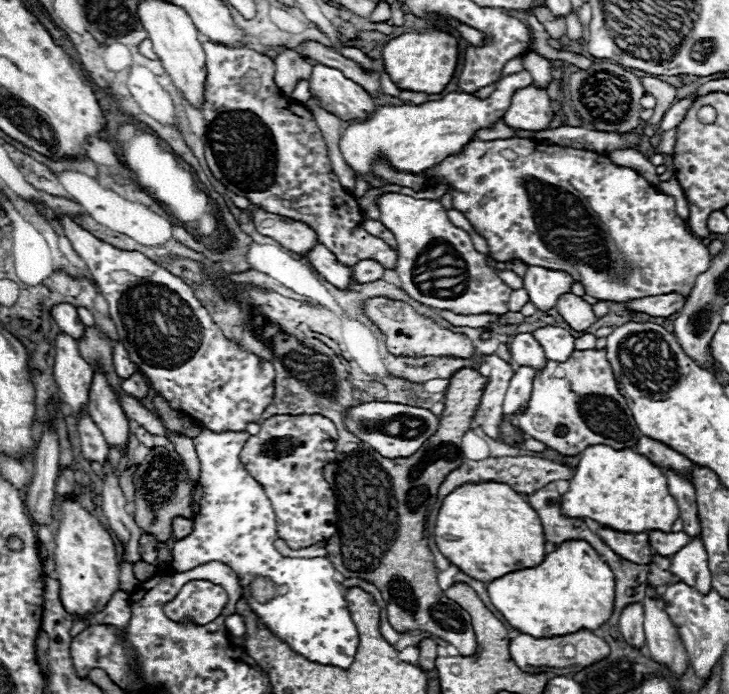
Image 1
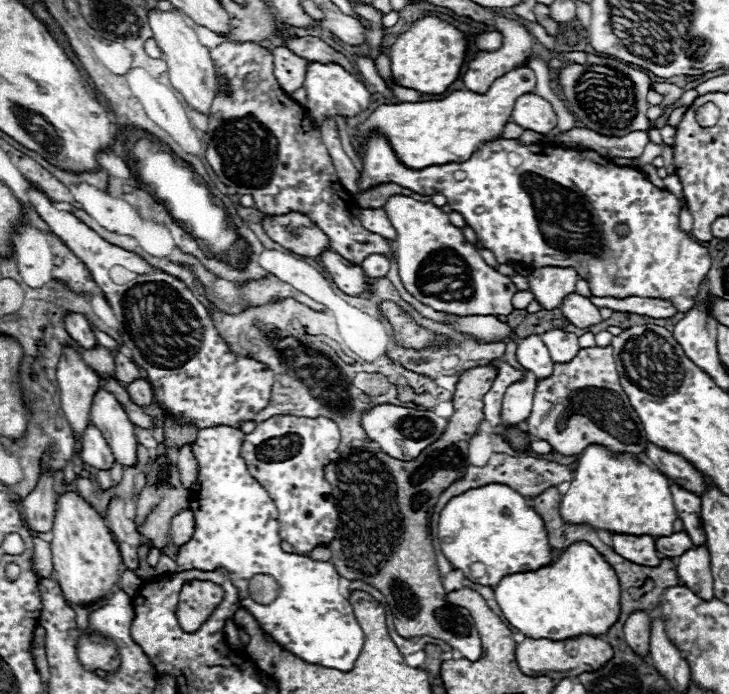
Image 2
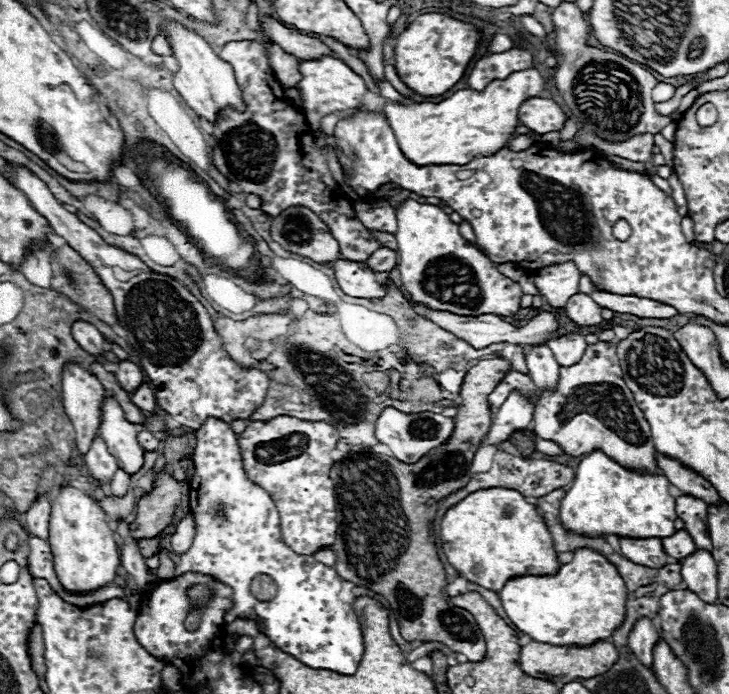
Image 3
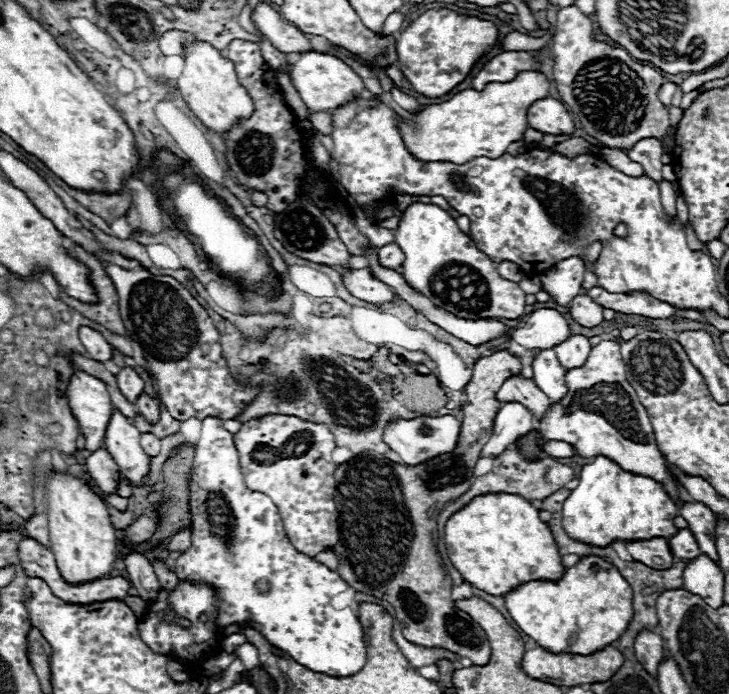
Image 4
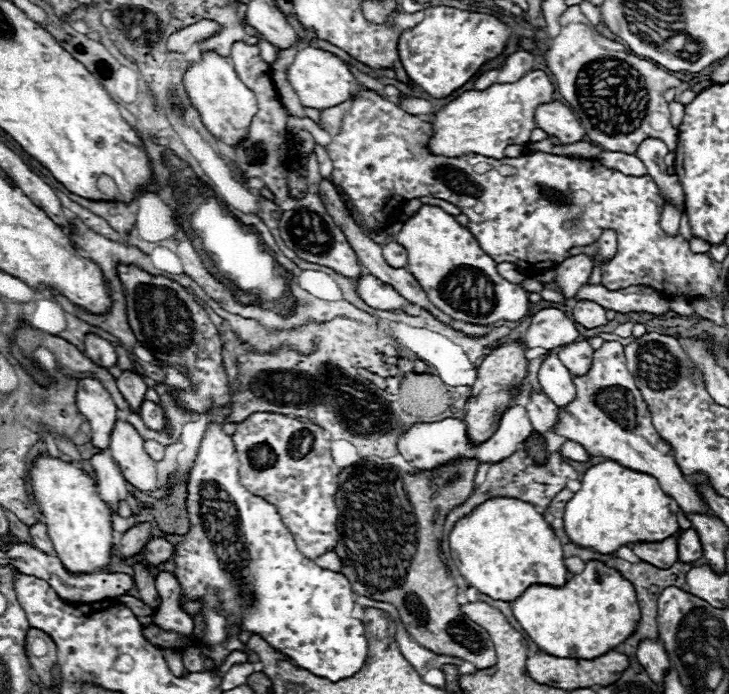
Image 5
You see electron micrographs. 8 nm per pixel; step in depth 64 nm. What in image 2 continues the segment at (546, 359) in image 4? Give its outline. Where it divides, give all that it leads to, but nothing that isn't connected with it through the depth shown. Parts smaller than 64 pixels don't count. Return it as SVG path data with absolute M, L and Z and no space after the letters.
M538 334L526 336L516 342L516 360L536 374L536 378L546 378L552 374L552 358L548 354L548 348L540 340Z

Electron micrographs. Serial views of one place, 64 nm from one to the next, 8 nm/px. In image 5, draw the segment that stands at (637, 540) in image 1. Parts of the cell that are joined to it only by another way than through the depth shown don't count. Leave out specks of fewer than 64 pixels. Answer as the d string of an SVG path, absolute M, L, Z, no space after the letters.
M676 536L666 538L662 542L638 542L632 544L632 552L652 566L672 566L678 562L676 550Z

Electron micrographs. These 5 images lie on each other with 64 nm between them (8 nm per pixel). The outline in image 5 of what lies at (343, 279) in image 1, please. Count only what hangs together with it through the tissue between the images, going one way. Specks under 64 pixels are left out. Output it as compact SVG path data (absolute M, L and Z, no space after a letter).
M372 274L356 278L356 292L368 306L378 310L402 310L402 306L408 304L392 286L376 280Z

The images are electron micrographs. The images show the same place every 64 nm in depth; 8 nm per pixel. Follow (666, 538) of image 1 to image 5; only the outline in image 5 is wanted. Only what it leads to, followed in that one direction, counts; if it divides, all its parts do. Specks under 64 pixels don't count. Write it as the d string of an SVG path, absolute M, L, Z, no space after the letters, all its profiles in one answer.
M688 528L678 534L678 558L682 562L694 562L702 558L702 544L694 528Z

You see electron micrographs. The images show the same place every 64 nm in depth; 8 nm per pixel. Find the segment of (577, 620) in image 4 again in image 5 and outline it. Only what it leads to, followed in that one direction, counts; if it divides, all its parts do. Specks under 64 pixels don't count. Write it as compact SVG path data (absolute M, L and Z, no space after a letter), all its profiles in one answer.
M588 560L580 574L572 574L564 586L532 584L510 602L512 614L536 646L558 658L596 658L622 644L640 620L634 586L616 568L600 560Z

